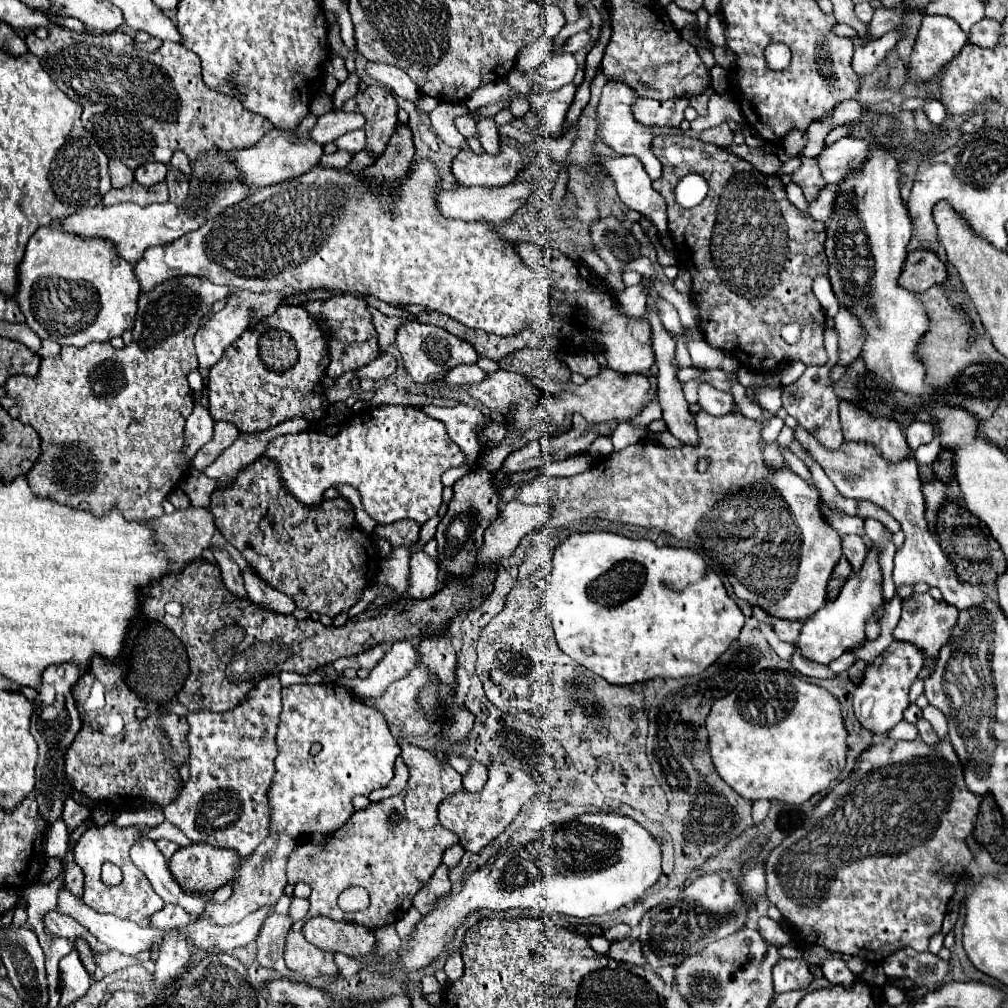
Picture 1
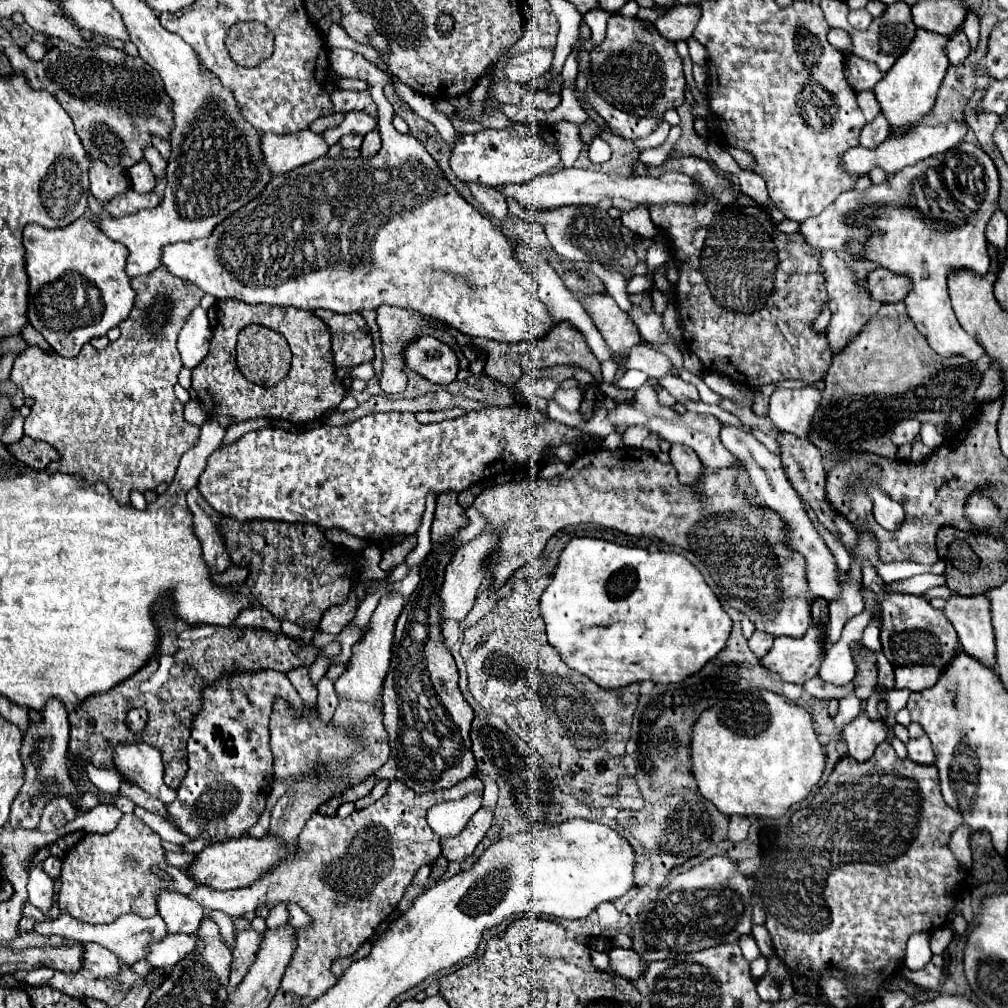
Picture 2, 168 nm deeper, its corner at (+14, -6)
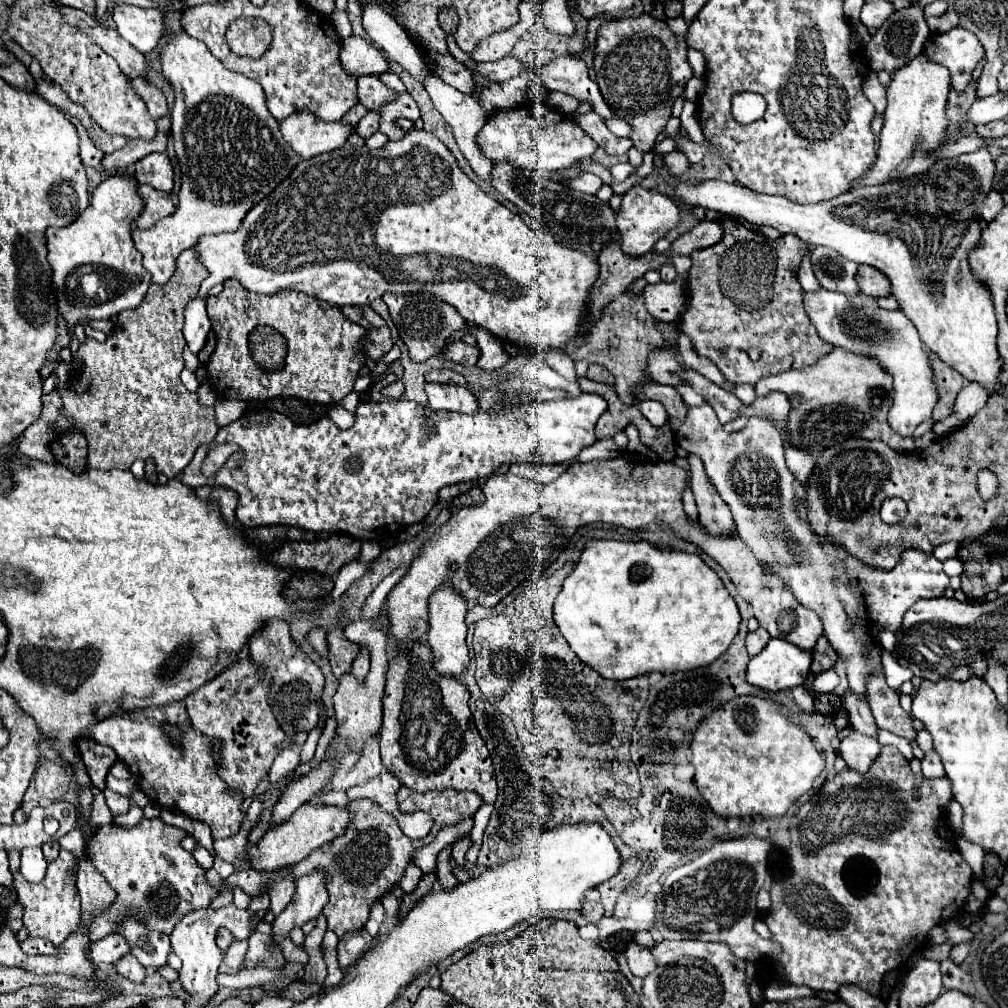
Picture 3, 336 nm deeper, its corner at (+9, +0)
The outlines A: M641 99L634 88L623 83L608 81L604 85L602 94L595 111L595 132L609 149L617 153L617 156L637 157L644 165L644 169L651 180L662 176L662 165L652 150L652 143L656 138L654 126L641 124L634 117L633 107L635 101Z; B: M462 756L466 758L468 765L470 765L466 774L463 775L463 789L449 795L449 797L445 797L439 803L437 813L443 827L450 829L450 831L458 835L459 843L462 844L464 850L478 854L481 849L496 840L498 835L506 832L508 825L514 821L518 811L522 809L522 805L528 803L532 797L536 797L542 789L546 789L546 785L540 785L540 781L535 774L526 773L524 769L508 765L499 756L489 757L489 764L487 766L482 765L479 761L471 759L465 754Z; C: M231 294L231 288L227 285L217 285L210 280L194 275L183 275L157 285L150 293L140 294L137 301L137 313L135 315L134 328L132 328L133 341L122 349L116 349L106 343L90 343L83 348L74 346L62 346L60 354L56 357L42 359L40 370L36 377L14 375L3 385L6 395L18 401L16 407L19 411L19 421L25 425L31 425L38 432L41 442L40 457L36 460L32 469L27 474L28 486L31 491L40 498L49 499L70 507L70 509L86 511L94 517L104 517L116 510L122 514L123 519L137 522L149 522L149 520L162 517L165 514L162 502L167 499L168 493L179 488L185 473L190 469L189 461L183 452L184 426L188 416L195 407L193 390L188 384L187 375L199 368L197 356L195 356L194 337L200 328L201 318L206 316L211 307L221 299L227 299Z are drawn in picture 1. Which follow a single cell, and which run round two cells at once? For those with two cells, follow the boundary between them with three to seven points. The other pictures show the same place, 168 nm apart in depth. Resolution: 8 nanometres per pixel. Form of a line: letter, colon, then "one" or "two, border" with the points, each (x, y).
A: one
B: two, border (487, 766), (487, 778), (480, 790), (471, 791), (465, 787), (463, 788)
C: one

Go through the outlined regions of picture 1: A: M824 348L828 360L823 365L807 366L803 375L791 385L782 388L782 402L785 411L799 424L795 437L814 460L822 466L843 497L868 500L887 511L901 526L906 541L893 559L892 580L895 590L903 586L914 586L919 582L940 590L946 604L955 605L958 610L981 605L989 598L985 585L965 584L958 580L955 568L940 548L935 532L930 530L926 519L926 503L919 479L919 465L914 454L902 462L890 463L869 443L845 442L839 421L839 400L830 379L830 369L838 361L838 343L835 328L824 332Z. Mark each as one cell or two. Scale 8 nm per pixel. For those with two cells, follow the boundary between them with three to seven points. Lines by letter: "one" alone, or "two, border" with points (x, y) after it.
A: two, border (799, 426), (803, 426), (826, 448), (836, 449), (845, 442)

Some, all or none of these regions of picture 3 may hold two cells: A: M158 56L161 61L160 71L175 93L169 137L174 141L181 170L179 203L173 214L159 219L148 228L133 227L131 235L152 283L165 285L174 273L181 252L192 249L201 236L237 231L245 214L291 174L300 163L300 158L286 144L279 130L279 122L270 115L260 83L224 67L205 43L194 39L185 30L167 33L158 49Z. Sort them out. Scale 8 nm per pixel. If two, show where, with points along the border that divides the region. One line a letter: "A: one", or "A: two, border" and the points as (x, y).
A: one

